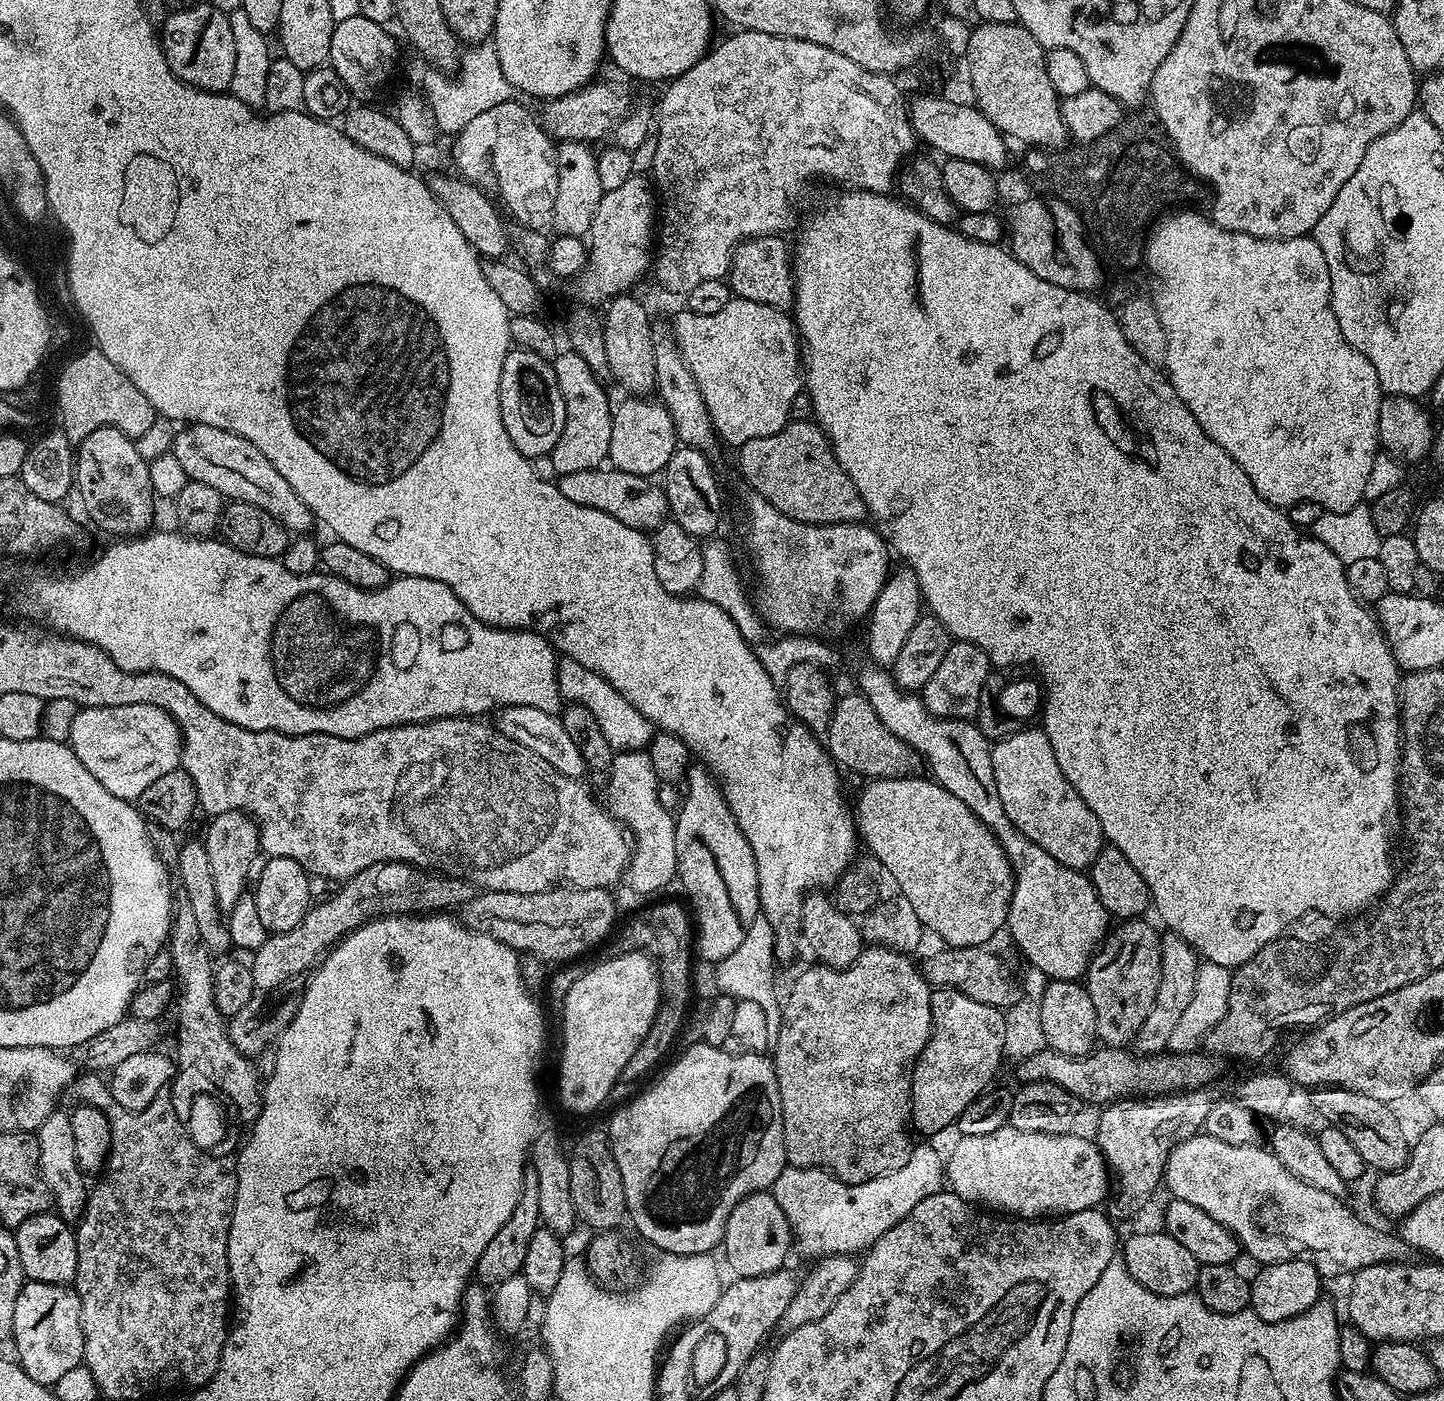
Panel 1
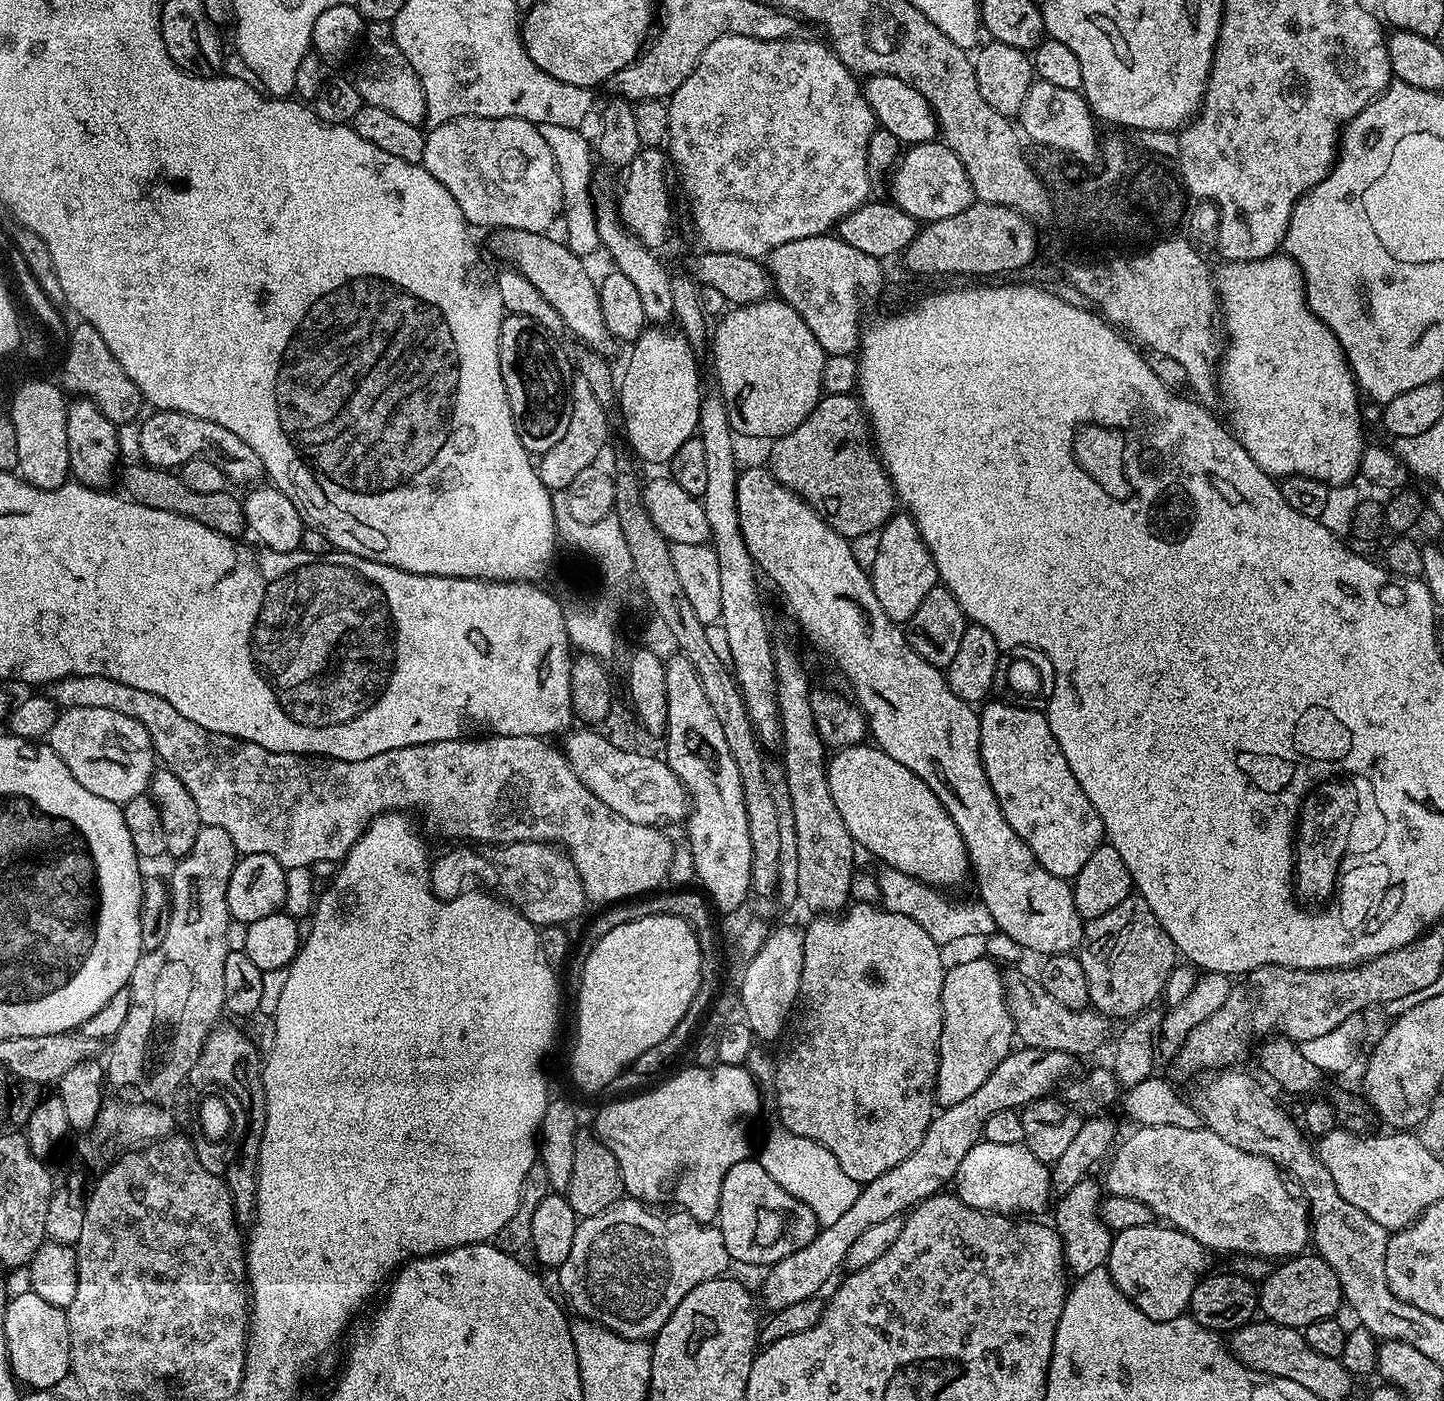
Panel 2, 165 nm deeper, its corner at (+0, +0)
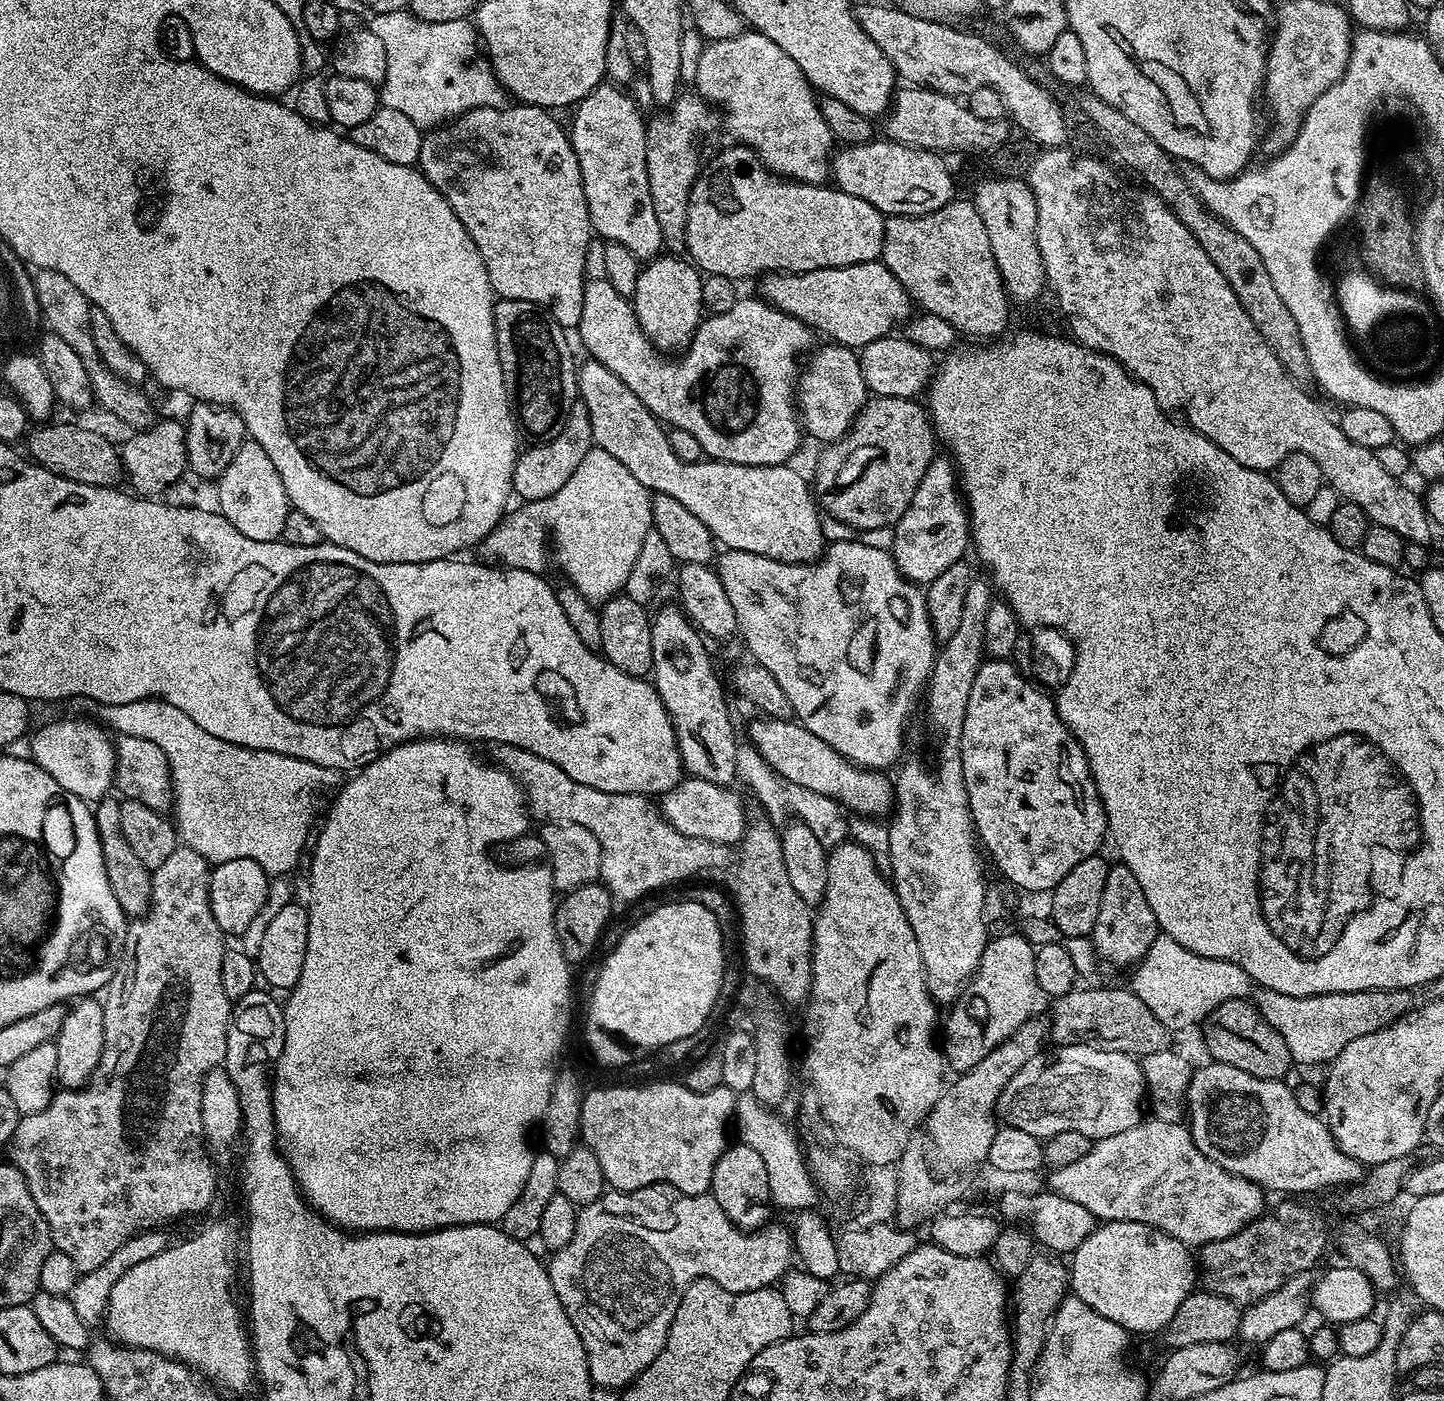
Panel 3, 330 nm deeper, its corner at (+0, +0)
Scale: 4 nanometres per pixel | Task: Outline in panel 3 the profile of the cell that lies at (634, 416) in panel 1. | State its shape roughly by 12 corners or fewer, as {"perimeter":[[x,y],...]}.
{"perimeter":[[676,254],[647,261],[632,309],[665,354],[705,315],[702,273]]}

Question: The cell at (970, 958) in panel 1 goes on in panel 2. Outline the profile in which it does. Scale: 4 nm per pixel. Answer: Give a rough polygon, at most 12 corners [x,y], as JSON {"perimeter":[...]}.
{"perimeter":[[1007,973],[1014,1036],[1040,1052],[1088,1056],[1109,1017],[1067,1008],[1039,979]]}

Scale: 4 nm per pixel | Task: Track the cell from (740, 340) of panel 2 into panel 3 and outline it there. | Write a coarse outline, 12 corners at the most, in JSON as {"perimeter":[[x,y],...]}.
{"perimeter":[[835,342],[803,365],[803,431],[848,433],[870,393],[859,355]]}

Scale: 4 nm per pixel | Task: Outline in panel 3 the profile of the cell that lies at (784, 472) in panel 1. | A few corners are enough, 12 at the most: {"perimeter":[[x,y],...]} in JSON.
{"perimeter":[[873,395],[823,449],[831,519],[892,528],[938,455],[927,407]]}

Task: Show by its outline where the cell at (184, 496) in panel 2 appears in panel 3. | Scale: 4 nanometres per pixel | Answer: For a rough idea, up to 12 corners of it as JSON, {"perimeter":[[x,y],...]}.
{"perimeter":[[44,422],[29,457],[80,485],[113,487],[122,458],[102,434]]}

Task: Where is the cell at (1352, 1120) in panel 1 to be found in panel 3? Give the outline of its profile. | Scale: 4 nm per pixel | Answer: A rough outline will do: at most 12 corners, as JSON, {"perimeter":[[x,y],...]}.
{"perimeter":[[1251,999],[1222,1002],[1204,1021],[1217,1064],[1284,1080],[1282,1034]]}

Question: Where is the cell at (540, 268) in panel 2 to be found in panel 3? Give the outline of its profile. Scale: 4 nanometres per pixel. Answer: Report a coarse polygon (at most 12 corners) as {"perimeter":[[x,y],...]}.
{"perimeter":[[584,286],[587,355],[705,457],[787,464],[807,324],[761,298],[673,358]]}

